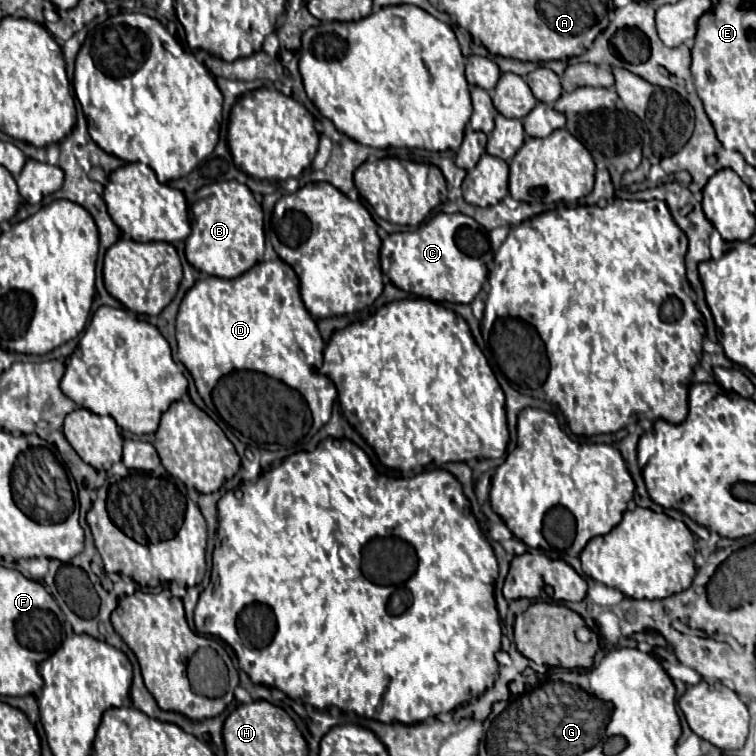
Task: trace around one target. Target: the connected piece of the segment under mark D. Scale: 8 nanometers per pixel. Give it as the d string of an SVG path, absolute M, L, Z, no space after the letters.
M271 260L271 262L259 262L259 266L255 264L251 270L247 270L245 274L241 274L239 278L233 280L225 280L225 278L217 278L217 276L209 276L205 280L199 280L183 298L181 306L176 317L176 340L178 346L177 359L173 360L180 366L184 367L180 370L189 370L199 396L213 408L211 402L211 390L215 386L215 382L229 374L231 370L257 370L263 372L267 376L273 376L281 382L285 382L287 386L299 390L303 394L303 388L311 388L311 404L315 404L315 412L311 412L315 416L315 424L311 428L311 432L303 438L304 444L320 430L331 418L334 402L338 398L337 389L331 379L319 373L319 369L323 365L323 353L325 342L321 338L315 320L311 318L311 314L305 310L301 296L299 296L299 280L293 272L293 268L289 264L285 264L283 260Z

